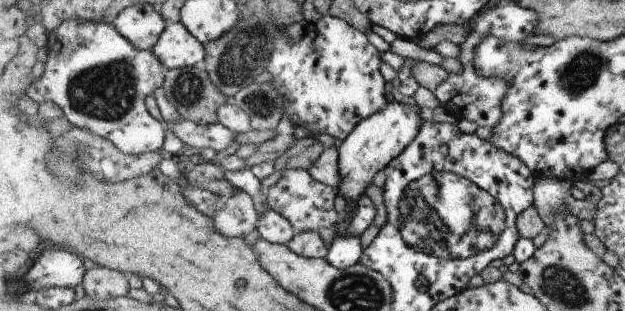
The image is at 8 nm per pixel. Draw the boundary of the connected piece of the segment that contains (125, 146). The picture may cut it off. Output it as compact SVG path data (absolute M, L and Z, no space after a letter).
M70 19L59 29L49 34L49 55L42 76L25 92L25 96L36 104L51 101L57 104L66 119L77 127L85 127L95 135L109 139L125 154L142 155L163 151L165 145L165 122L151 116L146 100L166 82L167 69L152 50L135 47L117 31L114 24L99 21Z

